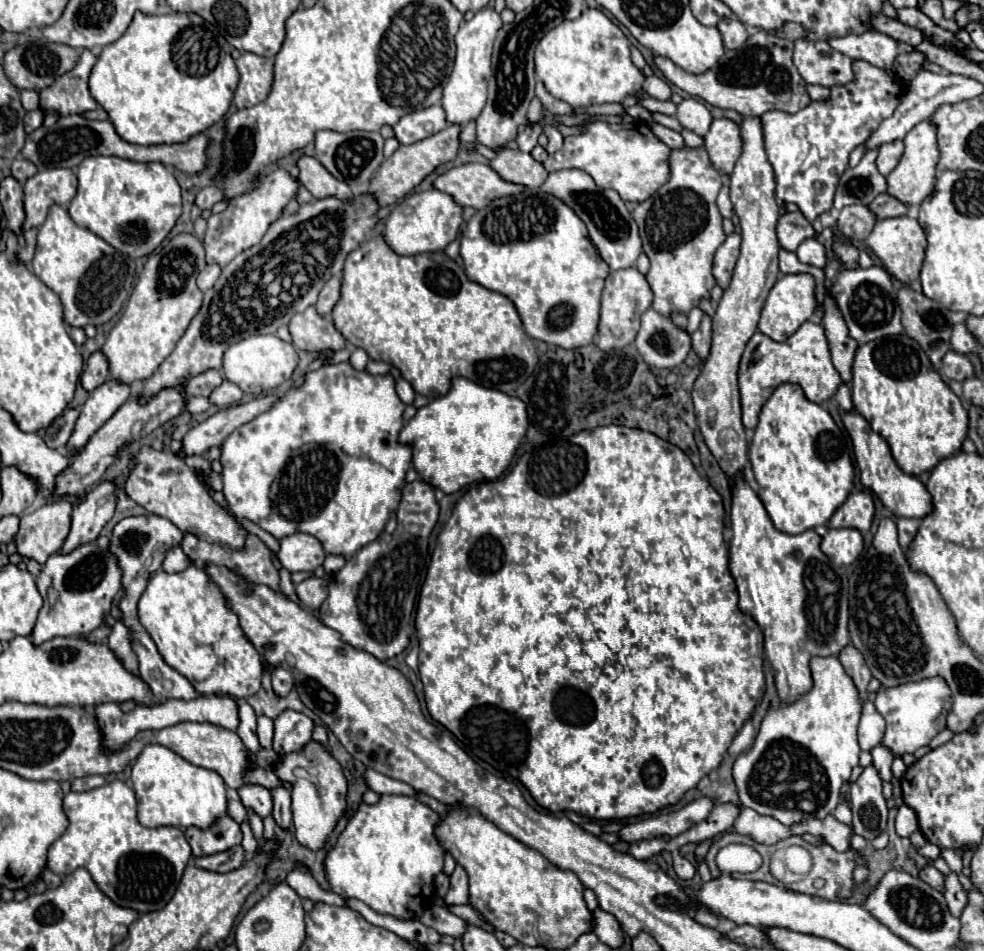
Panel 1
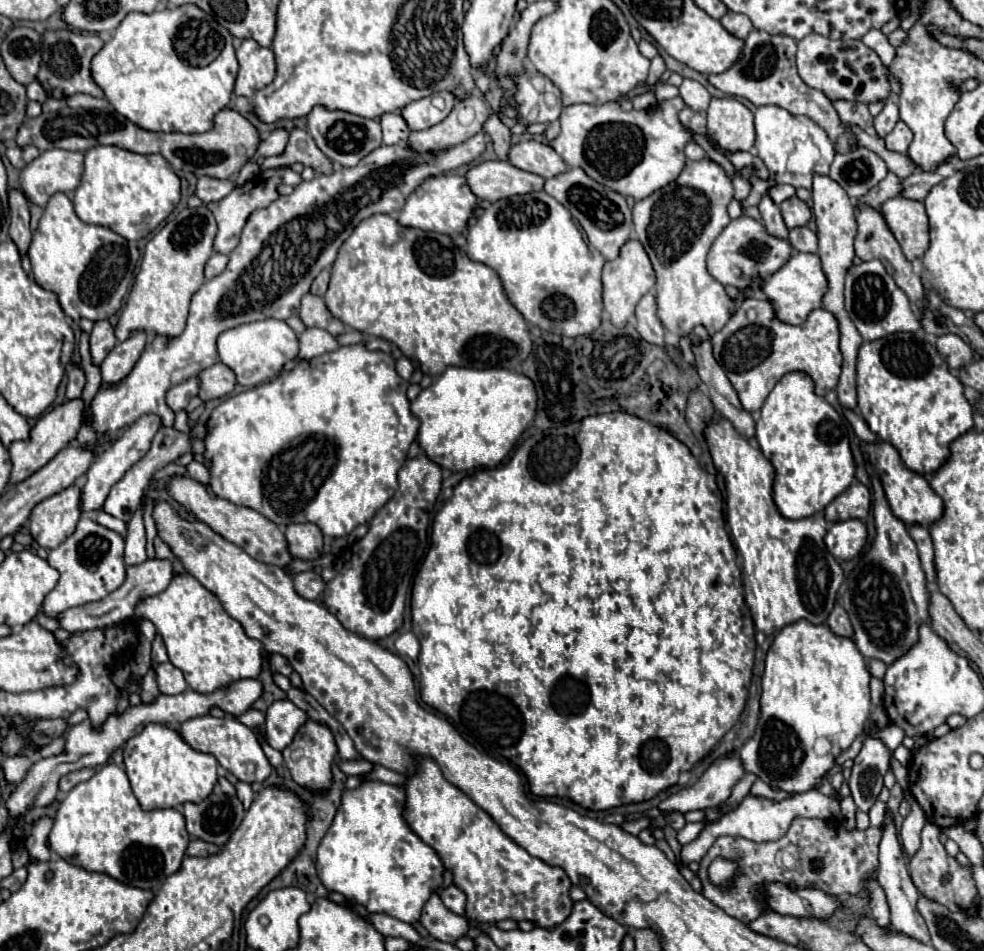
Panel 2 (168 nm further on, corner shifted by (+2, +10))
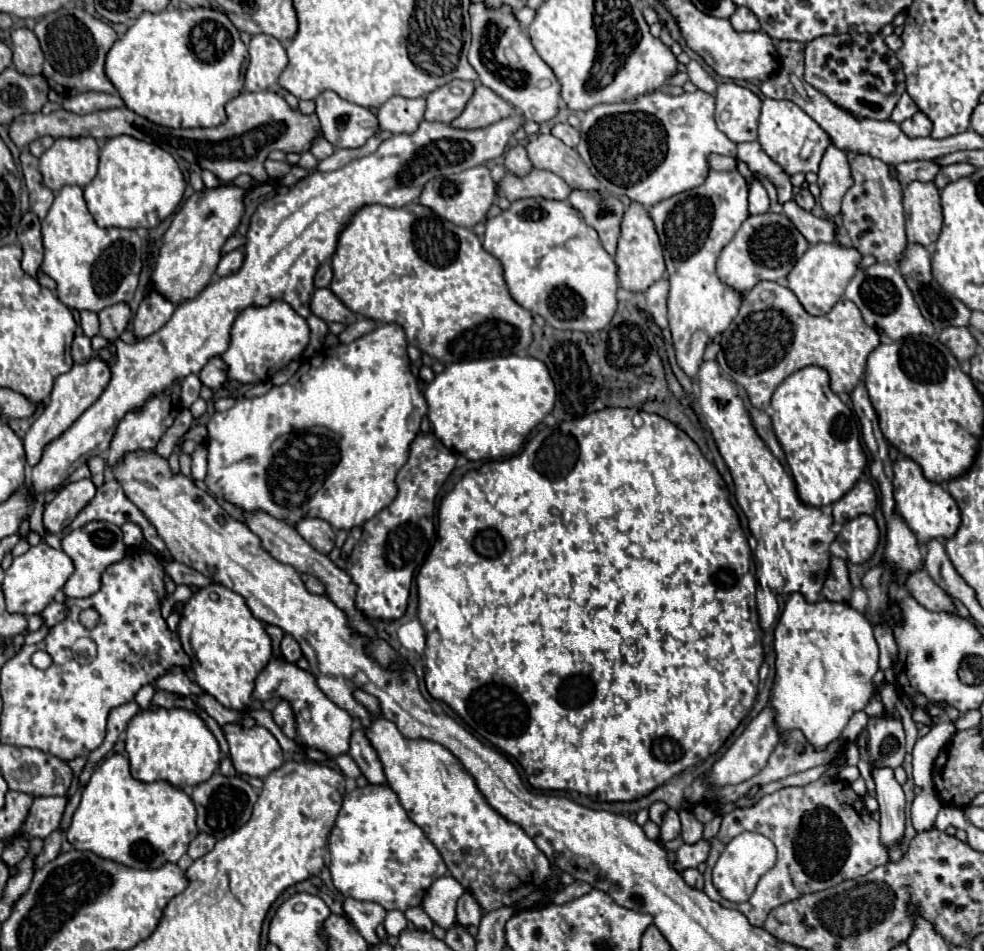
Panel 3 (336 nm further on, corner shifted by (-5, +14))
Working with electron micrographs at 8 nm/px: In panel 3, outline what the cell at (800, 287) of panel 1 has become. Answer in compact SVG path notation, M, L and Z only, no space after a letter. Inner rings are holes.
M813 244L809 250L797 260L793 270L789 272L789 290L797 296L801 306L811 316L825 316L835 302L843 296L845 286L859 266L861 254L855 248L845 248L839 244Z

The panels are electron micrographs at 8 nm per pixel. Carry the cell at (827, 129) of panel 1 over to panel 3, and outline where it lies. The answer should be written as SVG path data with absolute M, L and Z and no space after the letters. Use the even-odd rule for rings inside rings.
M765 98L763 100L763 108L761 108L761 116L759 116L759 144L761 148L767 152L769 158L773 158L785 174L793 176L797 172L817 172L819 170L819 162L825 154L825 148L829 144L833 144L827 136L827 132L815 122L811 120L797 104L793 104L791 100L773 100L773 98ZM811 140L815 142L811 158L807 162L803 162L799 158L799 152L803 148L803 142Z

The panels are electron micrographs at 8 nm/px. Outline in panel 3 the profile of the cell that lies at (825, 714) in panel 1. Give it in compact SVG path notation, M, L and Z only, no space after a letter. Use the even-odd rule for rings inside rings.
M791 594L775 628L775 652L775 680L771 686L769 706L775 712L775 728L781 740L787 732L801 730L815 752L827 750L833 742L839 742L841 732L845 730L851 716L855 712L861 712L875 696L873 676L879 670L879 648L873 636L871 622L847 604L829 600L807 604L801 594Z

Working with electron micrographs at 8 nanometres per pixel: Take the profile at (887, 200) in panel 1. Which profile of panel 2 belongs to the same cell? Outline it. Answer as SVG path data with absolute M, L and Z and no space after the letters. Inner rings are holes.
M916 172L914 176L908 176L902 180L904 184L902 196L912 198L912 200L924 200L928 192L932 190L932 186L936 186L942 180L944 178L938 172Z

